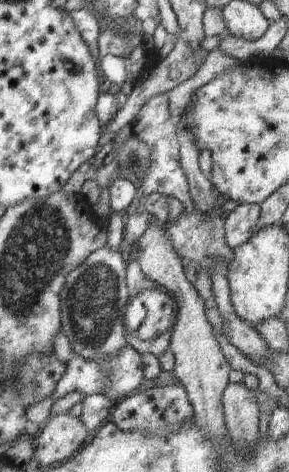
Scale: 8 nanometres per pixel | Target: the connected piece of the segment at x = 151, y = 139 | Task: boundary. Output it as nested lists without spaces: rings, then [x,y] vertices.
[[[162,93],[145,102],[132,122],[132,134],[148,146],[151,152],[151,167],[142,178],[143,183],[138,191],[144,195],[160,192],[168,197],[174,197],[181,202],[184,212],[190,214],[195,209],[195,204],[189,195],[189,182],[181,165],[176,121],[169,110],[167,93]]]

